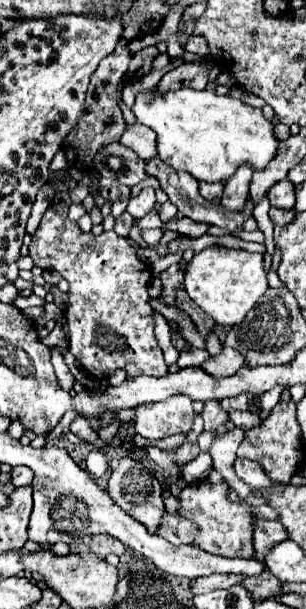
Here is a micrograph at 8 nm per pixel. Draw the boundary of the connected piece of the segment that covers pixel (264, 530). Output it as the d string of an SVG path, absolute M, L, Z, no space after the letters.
M256 519L256 533L254 533L254 549L256 549L256 559L264 563L264 557L272 545L278 545L280 541L286 541L288 533L282 523L278 521L262 521Z

